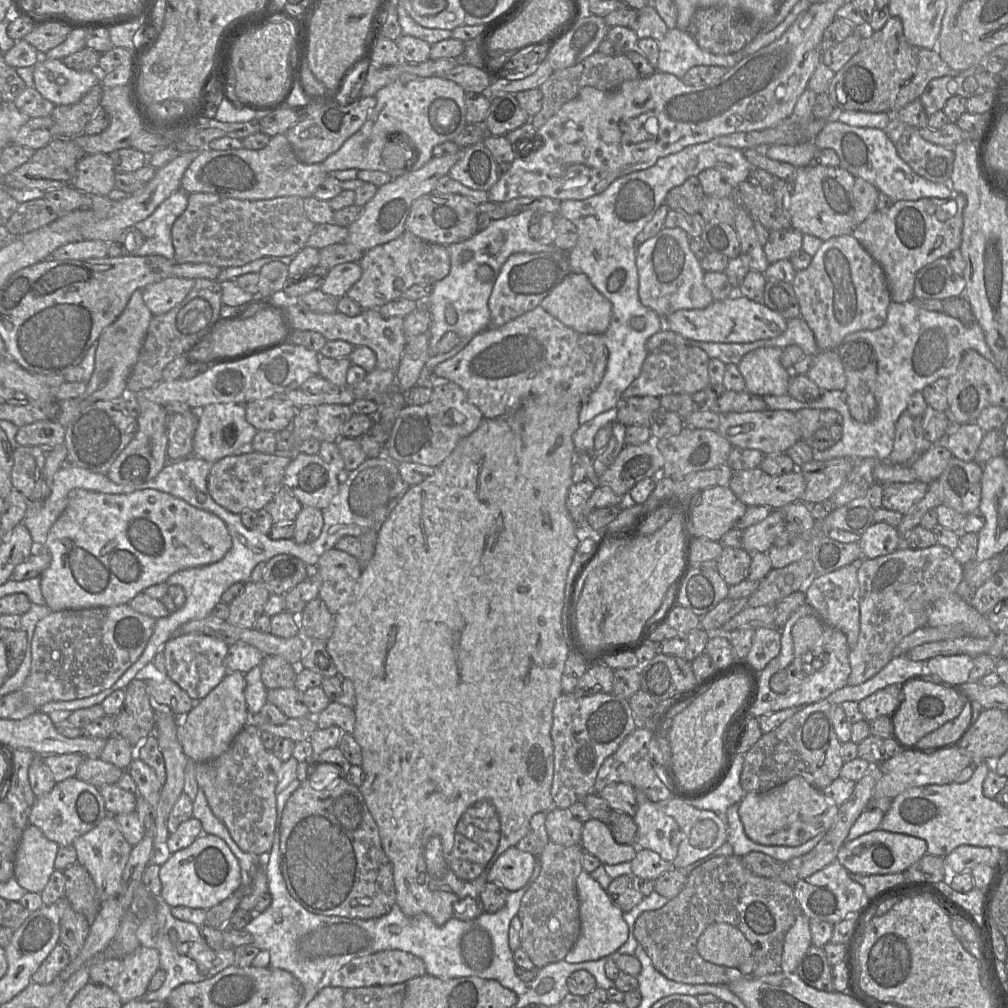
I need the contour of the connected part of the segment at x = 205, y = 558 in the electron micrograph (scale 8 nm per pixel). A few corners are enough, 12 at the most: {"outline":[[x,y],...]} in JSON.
{"outline":[[77,488],[40,575],[52,611],[128,604],[218,562],[221,518]]}

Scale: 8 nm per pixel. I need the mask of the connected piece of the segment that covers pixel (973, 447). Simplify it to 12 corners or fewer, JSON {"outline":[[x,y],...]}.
{"outline":[[977,423],[951,427],[943,440],[953,457],[974,461],[984,431]]}

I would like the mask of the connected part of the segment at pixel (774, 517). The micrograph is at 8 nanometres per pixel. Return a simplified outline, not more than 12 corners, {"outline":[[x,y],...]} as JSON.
{"outline":[[780,509],[743,530],[743,549],[767,553],[785,530]]}

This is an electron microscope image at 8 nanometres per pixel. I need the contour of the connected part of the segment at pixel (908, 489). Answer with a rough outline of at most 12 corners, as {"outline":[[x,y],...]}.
{"outline":[[922,481],[884,484],[882,507],[905,515],[923,499]]}

